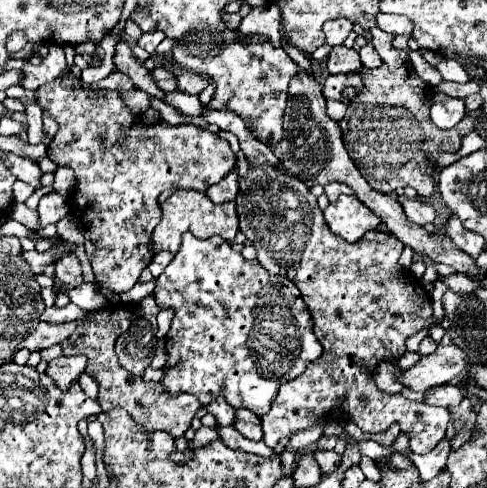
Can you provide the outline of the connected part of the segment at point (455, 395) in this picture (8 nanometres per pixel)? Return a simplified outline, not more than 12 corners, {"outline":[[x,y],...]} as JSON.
{"outline":[[461,387],[433,389],[425,403],[451,409],[463,401]]}

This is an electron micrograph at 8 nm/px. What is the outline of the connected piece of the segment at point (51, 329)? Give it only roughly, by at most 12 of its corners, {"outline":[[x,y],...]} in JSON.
{"outline":[[45,323],[19,347],[29,351],[57,345],[73,333],[71,323]]}

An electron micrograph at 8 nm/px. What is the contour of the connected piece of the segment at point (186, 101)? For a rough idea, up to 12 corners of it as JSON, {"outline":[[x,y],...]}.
{"outline":[[165,93],[165,103],[192,117],[202,115],[198,95]]}

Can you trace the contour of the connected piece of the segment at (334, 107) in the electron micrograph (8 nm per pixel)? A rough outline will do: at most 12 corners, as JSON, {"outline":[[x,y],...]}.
{"outline":[[327,101],[327,115],[341,121],[347,103]]}

